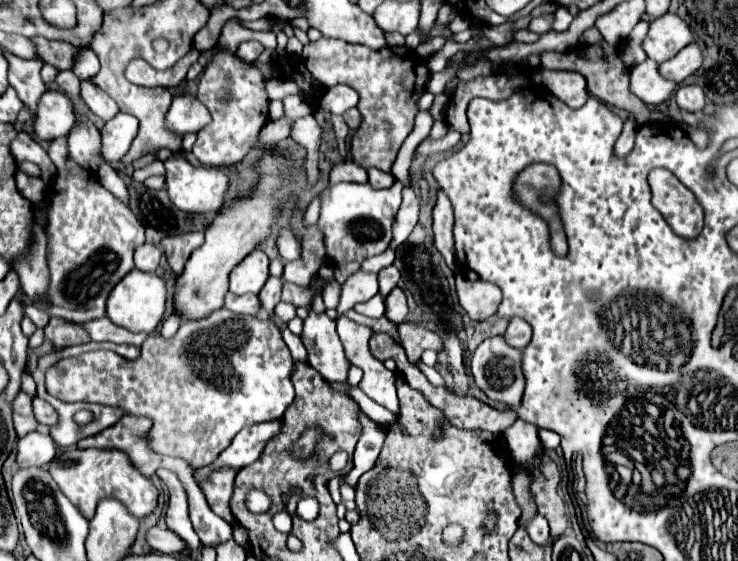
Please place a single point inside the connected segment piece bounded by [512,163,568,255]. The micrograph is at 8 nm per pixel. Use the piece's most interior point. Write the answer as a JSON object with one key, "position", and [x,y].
{"position":[538,180]}

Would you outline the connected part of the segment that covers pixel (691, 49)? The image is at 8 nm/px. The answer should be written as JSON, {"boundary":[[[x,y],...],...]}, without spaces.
{"boundary":[[[690,43],[676,57],[660,63],[658,71],[664,79],[674,81],[674,83],[682,83],[686,77],[690,77],[700,67],[700,61],[702,61],[700,47],[696,43]]]}

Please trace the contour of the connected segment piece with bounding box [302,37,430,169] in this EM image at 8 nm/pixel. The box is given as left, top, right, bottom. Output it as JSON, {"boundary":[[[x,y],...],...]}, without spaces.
{"boundary":[[[322,37],[304,47],[302,63],[324,87],[346,83],[358,91],[358,111],[362,121],[350,139],[352,161],[364,169],[392,169],[400,145],[414,127],[418,99],[430,79],[426,59],[408,47],[384,47],[380,51],[370,51],[364,45],[350,45],[340,39]]]}

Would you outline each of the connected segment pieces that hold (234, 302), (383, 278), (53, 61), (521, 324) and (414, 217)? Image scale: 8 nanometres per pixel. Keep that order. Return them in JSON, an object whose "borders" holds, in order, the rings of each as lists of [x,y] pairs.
{"borders":[[[[226,293],[226,309],[234,311],[234,313],[242,313],[242,315],[258,315],[260,311],[260,299],[258,295],[234,295],[234,293]]],[[[390,265],[390,267],[384,267],[380,273],[378,273],[378,283],[380,283],[380,293],[386,297],[394,287],[396,287],[396,283],[398,283],[398,279],[400,279],[400,271],[394,267],[394,265]]],[[[34,37],[32,41],[44,63],[50,63],[58,71],[66,71],[74,67],[74,61],[78,57],[78,47],[64,41],[48,41],[44,37]]],[[[512,319],[504,333],[504,339],[508,341],[508,345],[516,349],[524,349],[530,343],[530,337],[532,337],[532,327],[524,319]]],[[[404,187],[404,191],[402,191],[402,207],[398,211],[398,219],[396,219],[396,225],[394,225],[392,247],[398,247],[400,243],[404,243],[408,239],[414,225],[418,223],[418,209],[420,209],[420,201],[418,201],[414,189]]]]}

